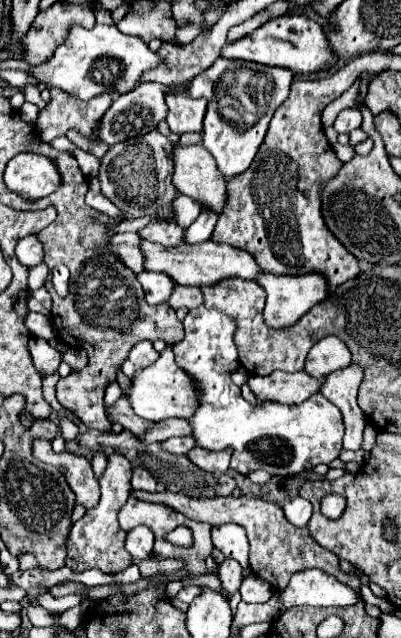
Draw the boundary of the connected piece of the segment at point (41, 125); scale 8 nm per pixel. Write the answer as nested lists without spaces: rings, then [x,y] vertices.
[[[51,88],[51,102],[37,118],[39,138],[53,140],[57,136],[65,136],[69,128],[77,128],[85,138],[95,140],[95,124],[99,124],[99,116],[103,116],[109,106],[111,96],[107,92],[83,102]]]

